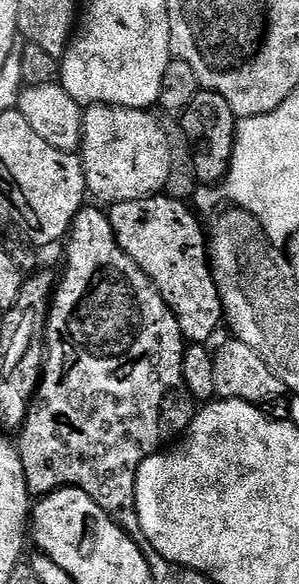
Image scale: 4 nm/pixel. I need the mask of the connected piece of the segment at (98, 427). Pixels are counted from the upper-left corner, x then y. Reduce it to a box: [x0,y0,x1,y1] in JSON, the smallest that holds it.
[17,206,197,542]

